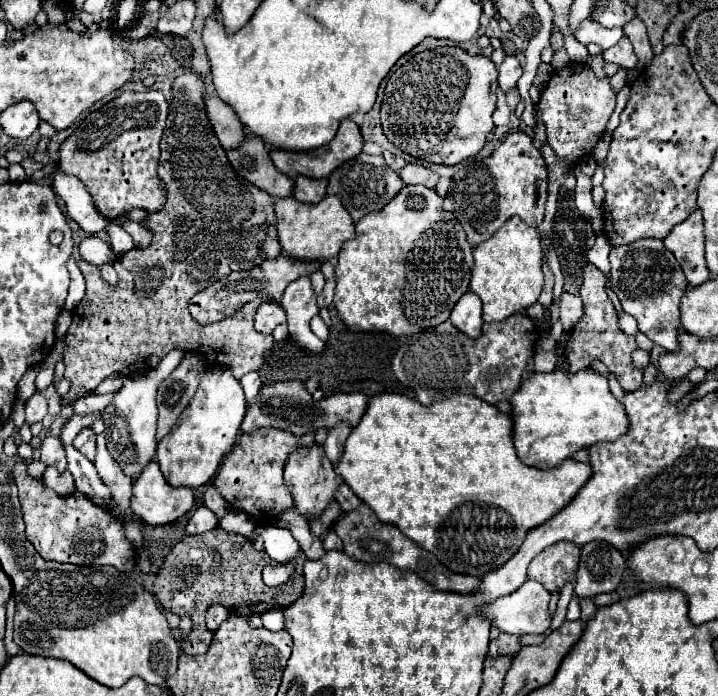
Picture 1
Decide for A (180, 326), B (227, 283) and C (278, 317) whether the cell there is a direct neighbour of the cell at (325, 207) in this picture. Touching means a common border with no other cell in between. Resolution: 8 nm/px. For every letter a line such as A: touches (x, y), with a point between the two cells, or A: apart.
A: touches (276, 227)
B: touches (299, 259)
C: apart

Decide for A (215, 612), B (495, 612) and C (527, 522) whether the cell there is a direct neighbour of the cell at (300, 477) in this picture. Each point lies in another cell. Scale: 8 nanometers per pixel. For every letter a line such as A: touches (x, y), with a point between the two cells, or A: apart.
A: apart
B: apart
C: touches (337, 473)

